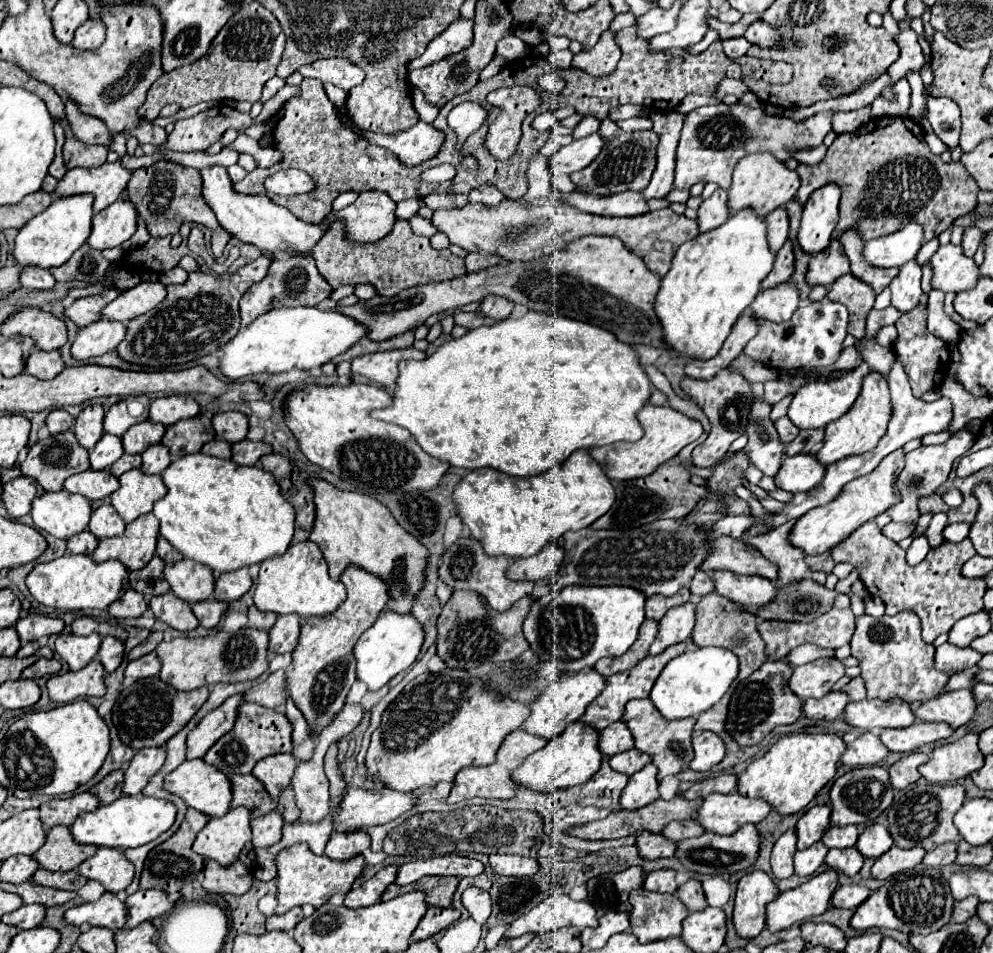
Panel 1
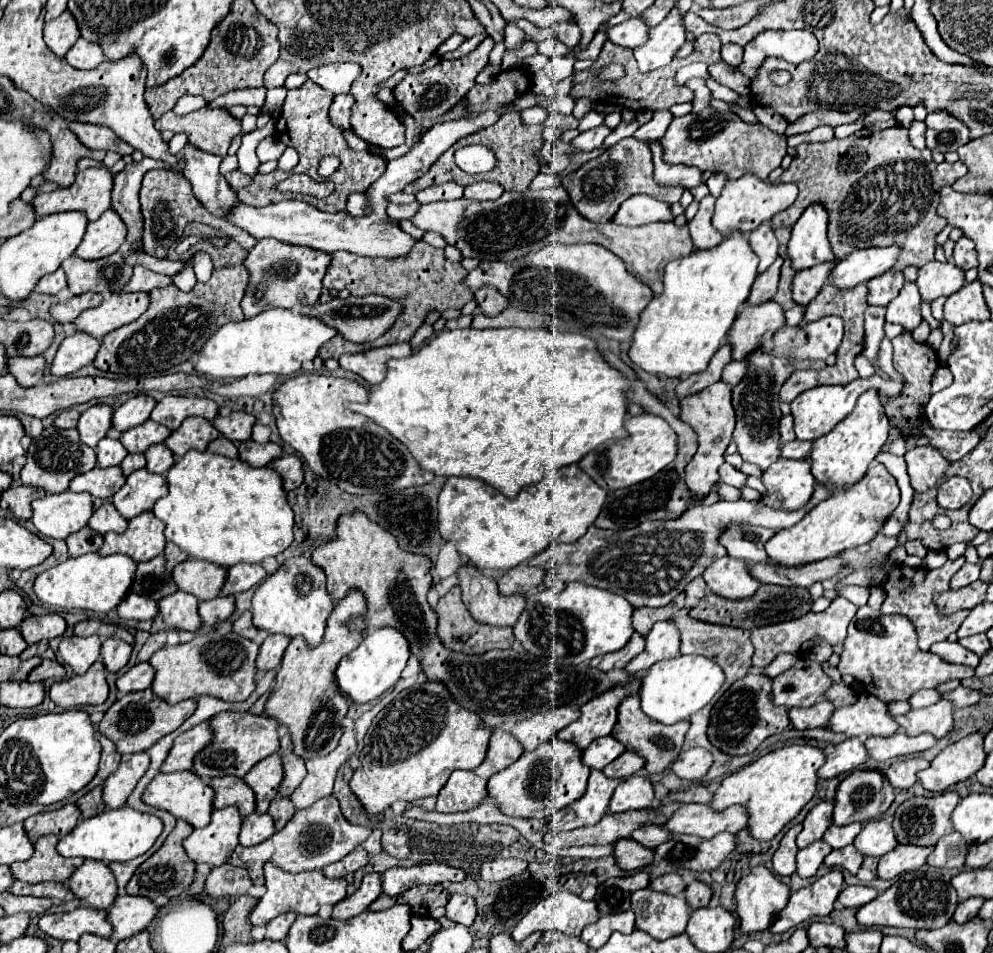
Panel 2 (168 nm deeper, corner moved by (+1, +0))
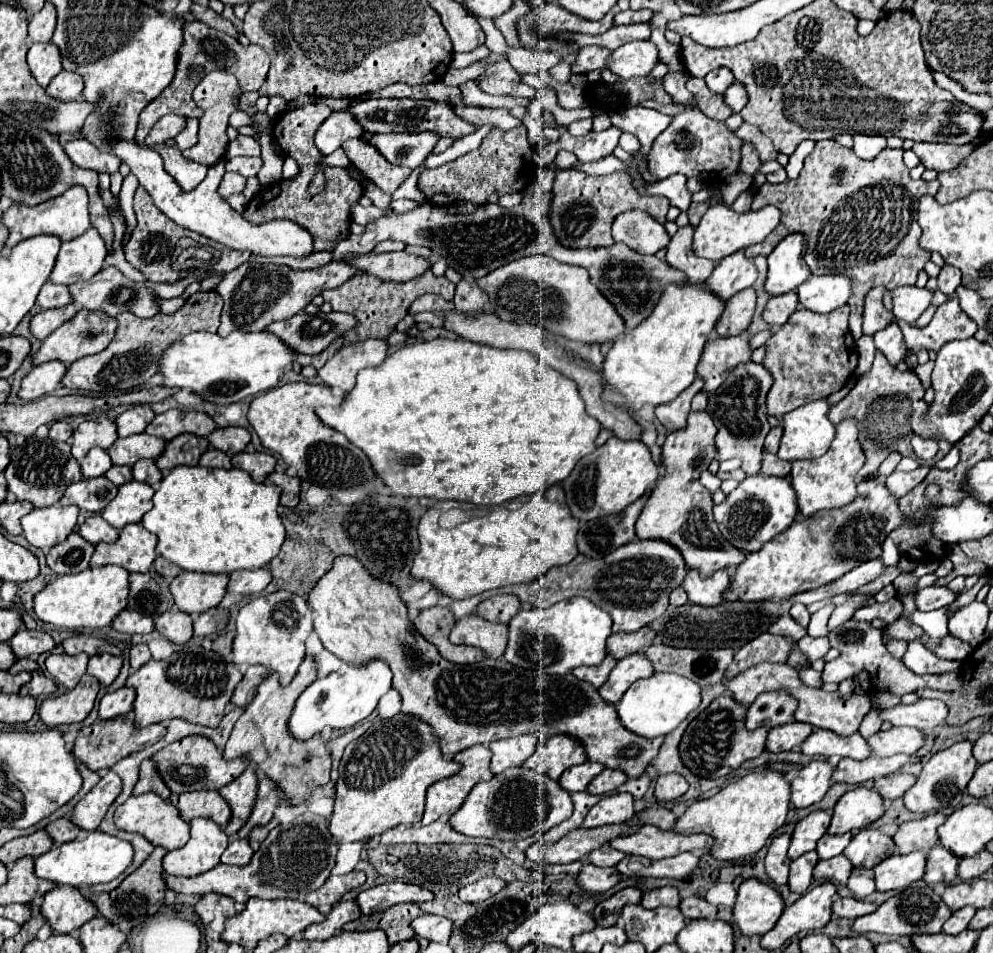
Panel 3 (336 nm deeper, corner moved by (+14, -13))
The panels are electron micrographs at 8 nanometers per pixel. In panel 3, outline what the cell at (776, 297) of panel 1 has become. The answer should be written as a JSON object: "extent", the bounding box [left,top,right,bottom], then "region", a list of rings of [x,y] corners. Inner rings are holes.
{"extent":[698,332,752,392],"region":[[[742,332],[738,336],[710,340],[704,346],[704,352],[698,364],[698,376],[704,378],[706,382],[704,390],[708,392],[716,390],[740,362],[750,360],[752,356],[750,338],[752,338],[750,332]]]}

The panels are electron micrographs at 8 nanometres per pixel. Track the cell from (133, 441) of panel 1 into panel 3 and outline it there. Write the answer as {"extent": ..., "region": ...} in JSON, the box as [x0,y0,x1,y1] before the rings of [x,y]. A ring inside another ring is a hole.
{"extent":[108,432,166,466],"region":[[[142,432],[142,434],[130,436],[130,438],[118,438],[110,446],[108,454],[114,464],[132,466],[140,458],[150,458],[150,460],[158,458],[164,448],[166,448],[166,442],[162,438],[154,438],[154,436],[148,436]]]}

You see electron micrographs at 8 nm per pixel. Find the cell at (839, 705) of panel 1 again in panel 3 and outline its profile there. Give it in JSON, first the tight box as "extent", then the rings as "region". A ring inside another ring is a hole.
{"extent":[766,722,812,752],"region":[[[788,722],[782,726],[776,726],[770,730],[766,748],[770,752],[782,752],[782,750],[796,750],[800,744],[812,734],[812,726],[804,722]]]}

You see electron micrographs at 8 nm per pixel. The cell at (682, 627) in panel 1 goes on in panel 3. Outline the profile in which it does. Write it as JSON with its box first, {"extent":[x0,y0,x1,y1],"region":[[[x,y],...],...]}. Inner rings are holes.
{"extent":[598,652,654,704],"region":[[[636,652],[636,654],[630,654],[622,660],[618,660],[616,668],[612,670],[608,682],[598,688],[598,692],[602,694],[604,700],[616,704],[618,698],[630,688],[630,684],[638,678],[648,678],[650,674],[654,674],[654,666],[652,662],[646,658],[646,654],[642,652]]]}

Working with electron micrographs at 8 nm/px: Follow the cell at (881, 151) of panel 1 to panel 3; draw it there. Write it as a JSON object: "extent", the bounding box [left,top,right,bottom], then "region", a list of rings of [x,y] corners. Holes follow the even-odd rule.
{"extent":[744,140,940,340],"region":[[[820,140],[816,142],[814,152],[804,160],[804,168],[796,180],[784,180],[782,184],[762,184],[754,194],[752,208],[762,208],[764,204],[774,204],[782,212],[782,220],[774,232],[770,232],[760,244],[748,246],[744,250],[746,256],[754,258],[758,254],[768,256],[776,248],[776,244],[792,232],[802,232],[808,238],[806,264],[812,274],[850,274],[854,278],[854,290],[850,294],[850,332],[854,340],[862,336],[862,306],[864,296],[874,286],[884,286],[894,290],[904,284],[914,284],[918,272],[930,260],[930,252],[924,250],[920,242],[920,226],[918,226],[918,202],[924,194],[936,194],[940,188],[938,180],[912,180],[910,170],[902,162],[902,150],[884,148],[874,160],[860,160],[850,148],[840,146],[836,140]]]}

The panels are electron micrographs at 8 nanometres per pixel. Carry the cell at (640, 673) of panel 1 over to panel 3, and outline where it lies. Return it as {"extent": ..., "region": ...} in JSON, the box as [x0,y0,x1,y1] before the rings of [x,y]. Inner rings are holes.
{"extent":[524,734,586,780],"region":[[[556,734],[540,742],[538,750],[528,758],[524,766],[558,780],[566,768],[582,762],[586,762],[584,744],[570,734]]]}

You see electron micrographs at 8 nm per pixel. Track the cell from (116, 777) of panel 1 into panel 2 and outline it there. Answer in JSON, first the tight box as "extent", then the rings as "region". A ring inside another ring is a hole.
{"extent":[77,787,105,819],"region":[[[95,787],[93,791],[89,791],[87,795],[83,795],[77,803],[77,809],[81,811],[81,817],[87,819],[87,817],[95,817],[99,813],[105,811],[105,803],[101,799],[101,787]]]}

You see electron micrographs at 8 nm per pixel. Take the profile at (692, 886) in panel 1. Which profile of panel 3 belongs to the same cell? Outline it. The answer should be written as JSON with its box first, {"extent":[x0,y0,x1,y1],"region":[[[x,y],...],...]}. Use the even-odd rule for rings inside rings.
{"extent":[680,896,716,920],"region":[[[690,896],[690,898],[684,898],[680,902],[680,910],[682,914],[686,916],[686,920],[696,920],[696,918],[708,918],[708,920],[714,920],[716,918],[716,906],[712,906],[710,902],[706,902],[704,898],[698,898],[698,896]]]}

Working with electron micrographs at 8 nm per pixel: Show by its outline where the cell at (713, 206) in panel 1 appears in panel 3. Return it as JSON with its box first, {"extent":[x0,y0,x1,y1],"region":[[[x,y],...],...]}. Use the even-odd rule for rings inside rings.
{"extent":[666,224,714,284],"region":[[[688,224],[684,228],[678,228],[678,232],[672,236],[668,244],[666,262],[678,270],[682,270],[688,276],[690,284],[702,284],[714,270],[714,262],[708,258],[700,258],[692,250],[692,236],[694,226]]]}

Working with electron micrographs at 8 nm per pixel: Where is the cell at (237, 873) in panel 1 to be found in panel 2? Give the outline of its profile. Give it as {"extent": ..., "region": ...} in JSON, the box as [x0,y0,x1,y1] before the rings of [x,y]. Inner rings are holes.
{"extent":[205,865,251,897],"region":[[[221,865],[213,867],[207,883],[205,883],[205,893],[209,897],[235,897],[235,895],[245,895],[251,887],[251,879],[247,869],[239,869],[233,865]]]}

